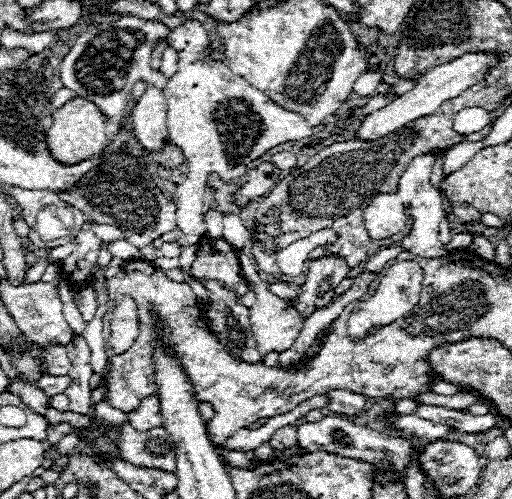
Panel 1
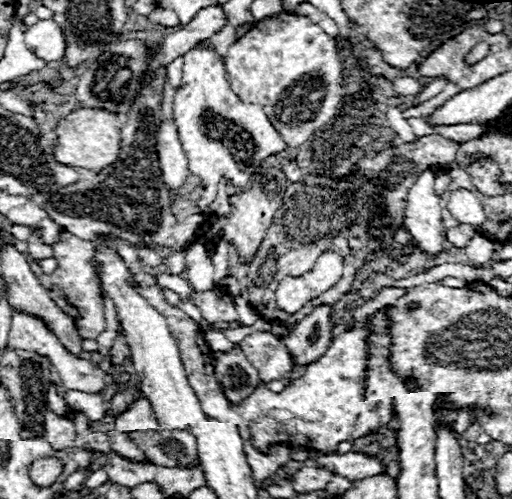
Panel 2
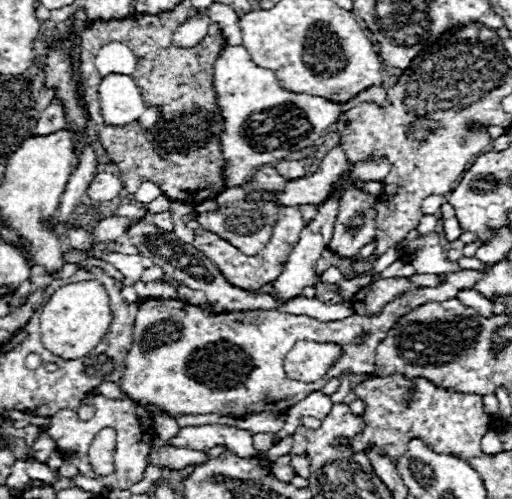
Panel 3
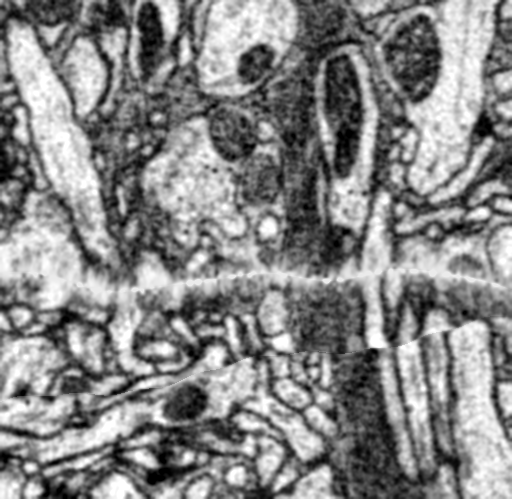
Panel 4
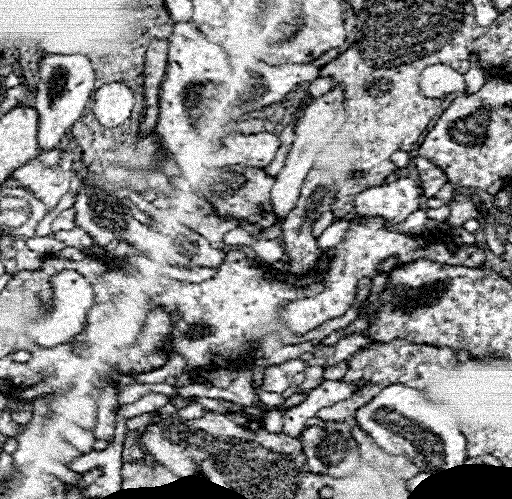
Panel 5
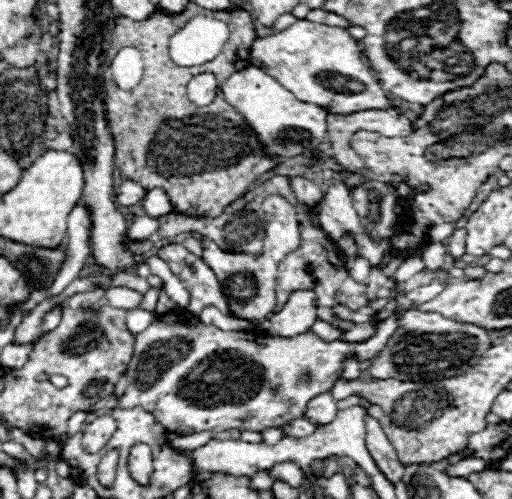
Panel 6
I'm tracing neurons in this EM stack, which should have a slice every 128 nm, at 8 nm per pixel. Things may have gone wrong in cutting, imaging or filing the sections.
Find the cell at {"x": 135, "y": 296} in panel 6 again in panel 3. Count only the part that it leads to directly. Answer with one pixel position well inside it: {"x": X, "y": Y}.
{"x": 158, "y": 290}

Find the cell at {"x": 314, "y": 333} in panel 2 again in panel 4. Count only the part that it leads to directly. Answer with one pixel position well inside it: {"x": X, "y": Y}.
{"x": 272, "y": 309}

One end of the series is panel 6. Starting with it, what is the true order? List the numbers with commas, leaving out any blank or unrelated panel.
6, 3, 5, 1, 2, 4

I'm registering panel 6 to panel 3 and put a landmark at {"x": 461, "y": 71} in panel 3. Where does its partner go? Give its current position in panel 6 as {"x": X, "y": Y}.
{"x": 475, "y": 99}

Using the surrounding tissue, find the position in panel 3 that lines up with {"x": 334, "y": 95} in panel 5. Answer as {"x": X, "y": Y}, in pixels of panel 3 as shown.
{"x": 369, "y": 138}

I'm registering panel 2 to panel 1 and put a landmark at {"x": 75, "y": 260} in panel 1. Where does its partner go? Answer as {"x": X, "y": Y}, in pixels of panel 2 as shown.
{"x": 69, "y": 274}

